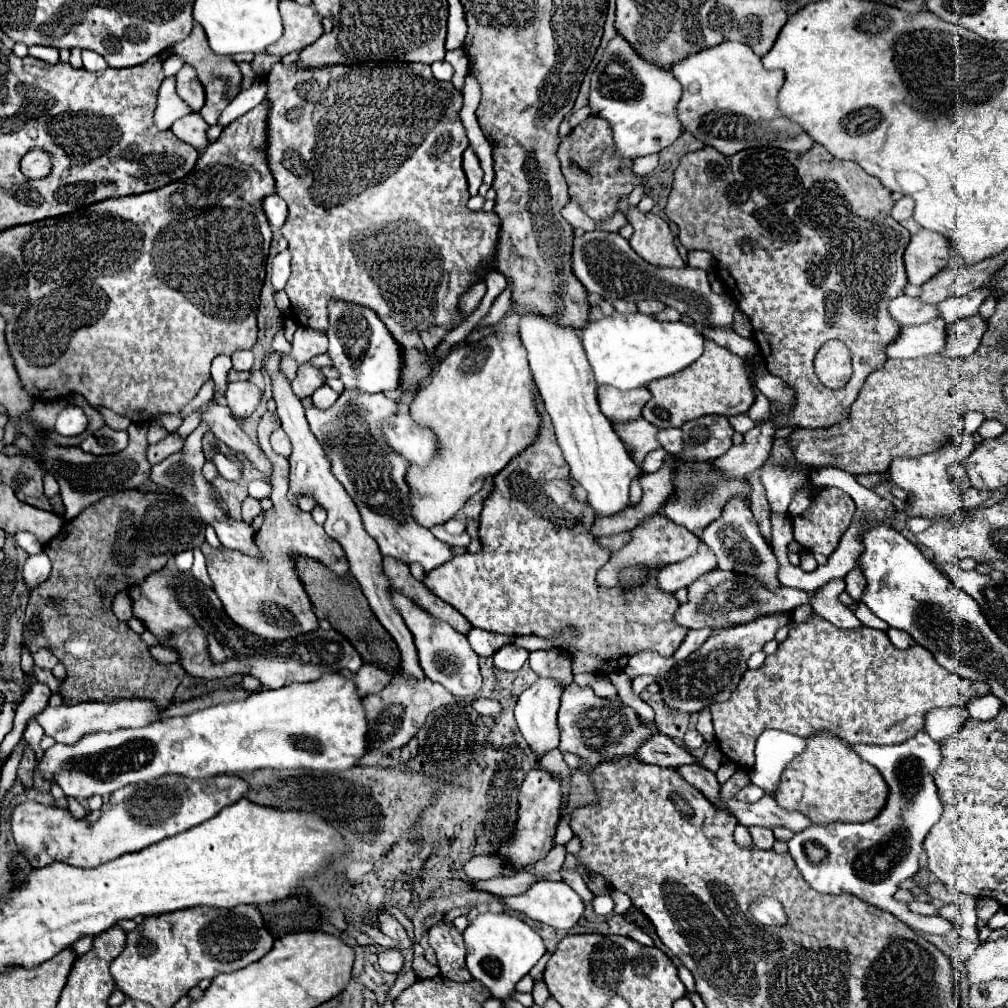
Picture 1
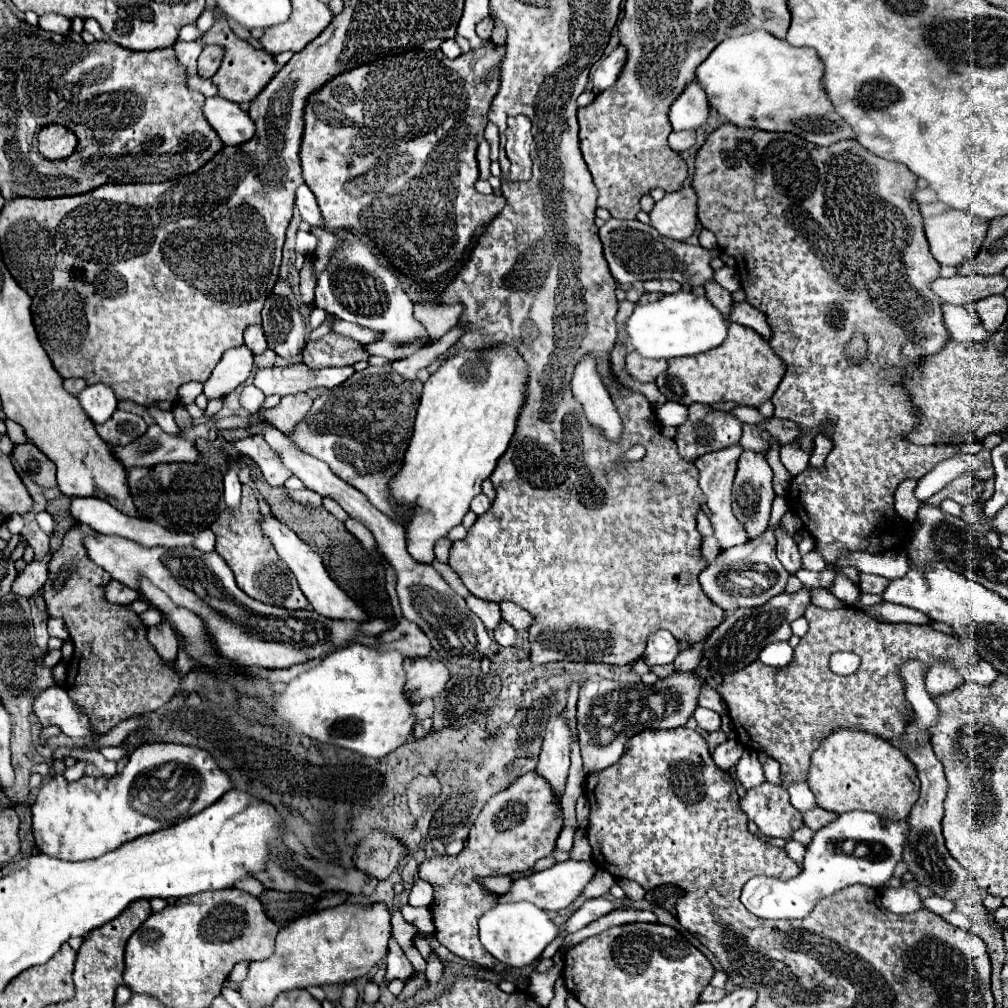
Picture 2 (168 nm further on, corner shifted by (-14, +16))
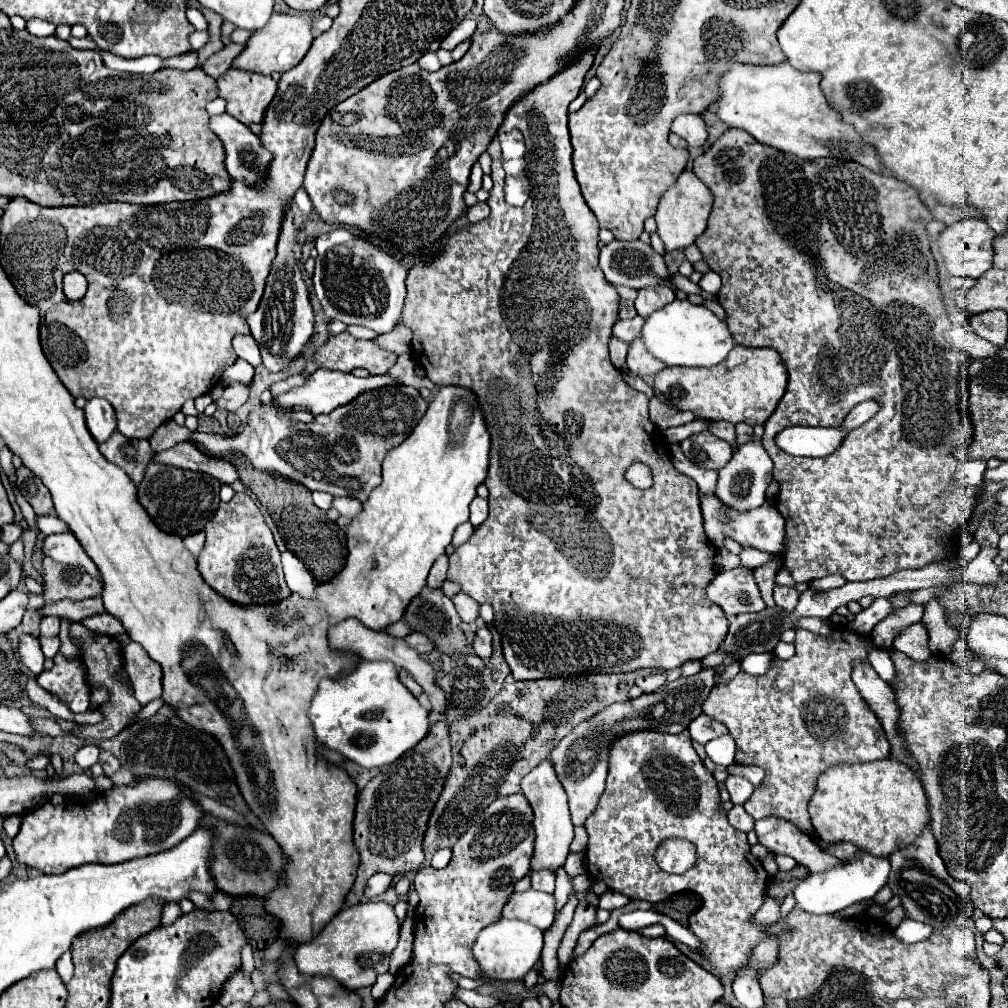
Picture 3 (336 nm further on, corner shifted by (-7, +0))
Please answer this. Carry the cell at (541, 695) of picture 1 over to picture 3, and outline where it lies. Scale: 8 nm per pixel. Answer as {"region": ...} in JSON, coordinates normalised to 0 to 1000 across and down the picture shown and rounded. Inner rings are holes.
{"region":[[[547,752],[539,754],[533,762],[529,762],[517,776],[517,786],[525,794],[529,806],[531,806],[531,847],[527,851],[527,861],[529,863],[539,863],[547,861],[553,863],[561,857],[561,851],[564,847],[564,837],[568,833],[568,817],[566,817],[566,808],[563,800],[563,788],[553,772],[551,760]]]}

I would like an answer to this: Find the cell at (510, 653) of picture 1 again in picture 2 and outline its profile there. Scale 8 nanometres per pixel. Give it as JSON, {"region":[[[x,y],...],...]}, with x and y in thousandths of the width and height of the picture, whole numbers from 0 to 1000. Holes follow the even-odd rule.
{"region":[[[498,615],[490,625],[490,635],[498,641],[508,641],[512,637],[512,625]]]}

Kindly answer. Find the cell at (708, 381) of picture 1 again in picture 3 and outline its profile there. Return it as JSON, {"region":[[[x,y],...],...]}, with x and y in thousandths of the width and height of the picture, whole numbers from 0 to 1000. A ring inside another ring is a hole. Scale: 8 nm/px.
{"region":[[[729,343],[723,353],[705,365],[658,365],[650,373],[654,395],[672,407],[686,407],[695,417],[721,417],[725,421],[759,421],[779,391],[781,367],[775,353],[765,345]]]}

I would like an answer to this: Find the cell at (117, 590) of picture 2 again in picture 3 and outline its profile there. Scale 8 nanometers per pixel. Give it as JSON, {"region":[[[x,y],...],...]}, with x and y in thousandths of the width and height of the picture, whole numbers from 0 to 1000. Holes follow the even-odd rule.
{"region":[[[88,593],[88,595],[82,595],[82,597],[61,595],[57,599],[39,603],[39,607],[43,611],[53,609],[53,611],[59,611],[59,613],[68,613],[68,615],[80,617],[82,613],[88,613],[88,611],[94,611],[94,609],[102,609],[104,603],[102,603],[102,595],[100,593]]]}

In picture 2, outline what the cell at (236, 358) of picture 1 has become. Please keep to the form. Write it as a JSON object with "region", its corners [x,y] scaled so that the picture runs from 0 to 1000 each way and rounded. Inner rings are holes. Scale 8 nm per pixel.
{"region":[[[246,323],[242,327],[242,341],[252,351],[260,351],[264,347],[264,335],[262,335],[262,329],[260,329],[260,323]]]}

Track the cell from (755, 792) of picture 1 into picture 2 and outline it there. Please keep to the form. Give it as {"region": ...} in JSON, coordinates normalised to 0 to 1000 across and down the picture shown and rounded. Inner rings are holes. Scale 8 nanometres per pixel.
{"region":[[[740,742],[734,756],[730,758],[730,770],[734,774],[734,778],[744,784],[748,780],[754,780],[760,776],[758,772],[758,764],[756,764],[756,758],[752,754],[752,746],[750,744],[744,744]]]}

